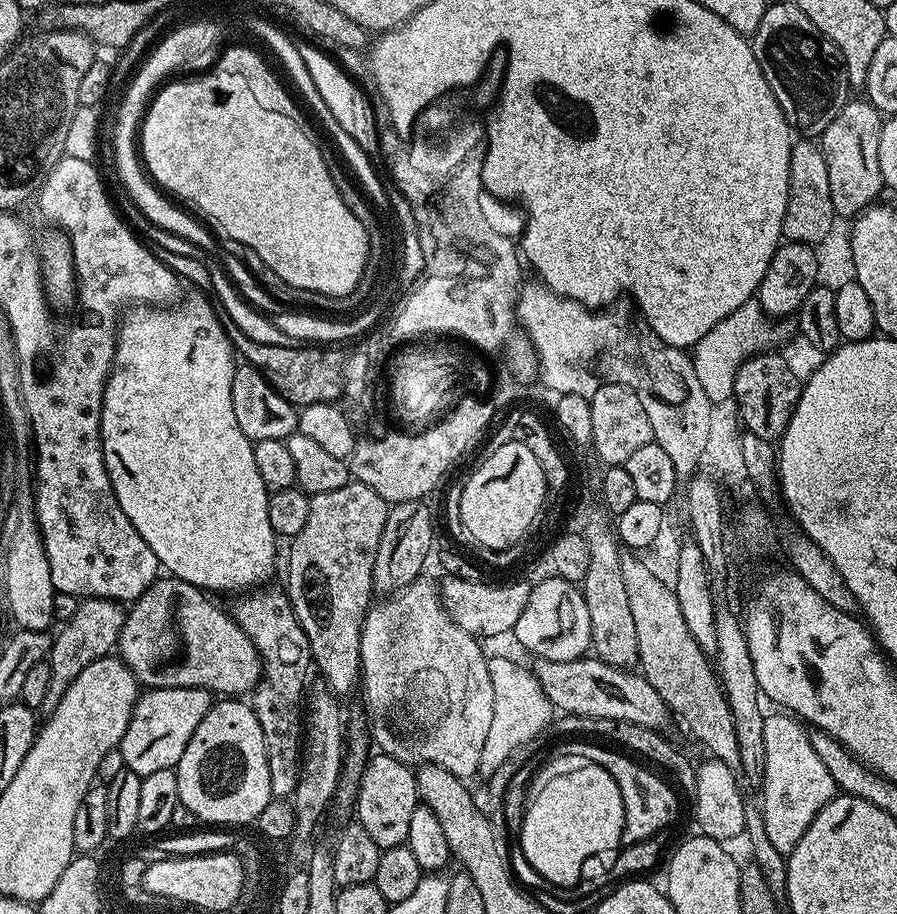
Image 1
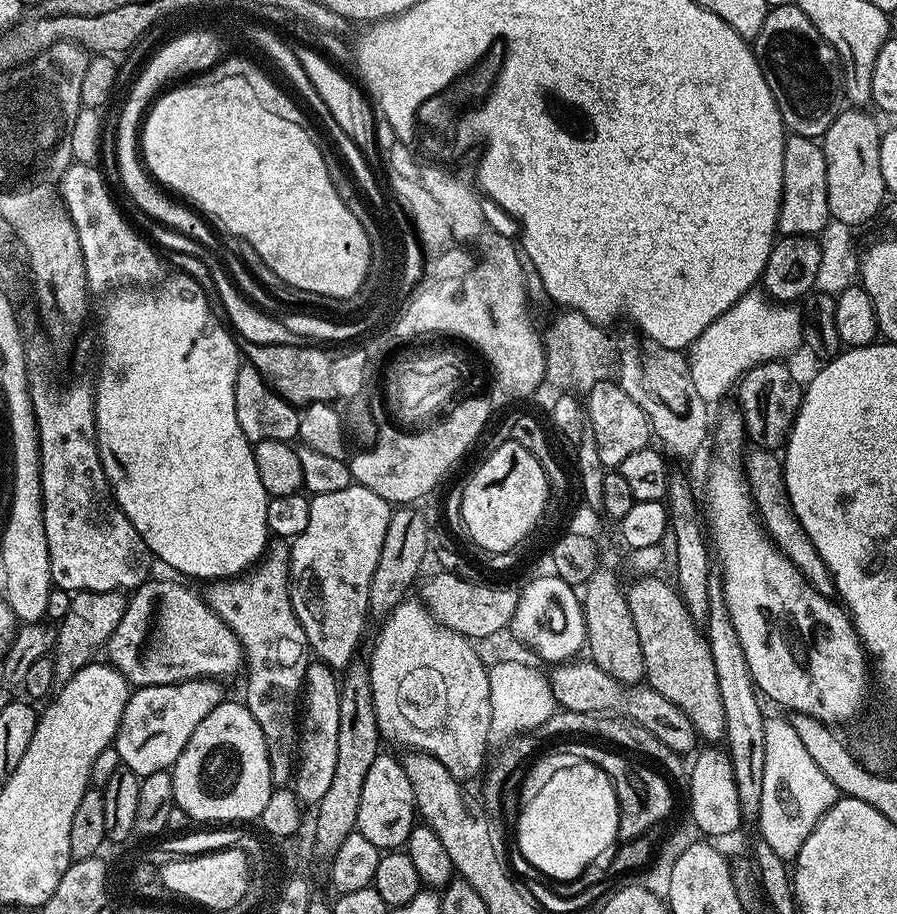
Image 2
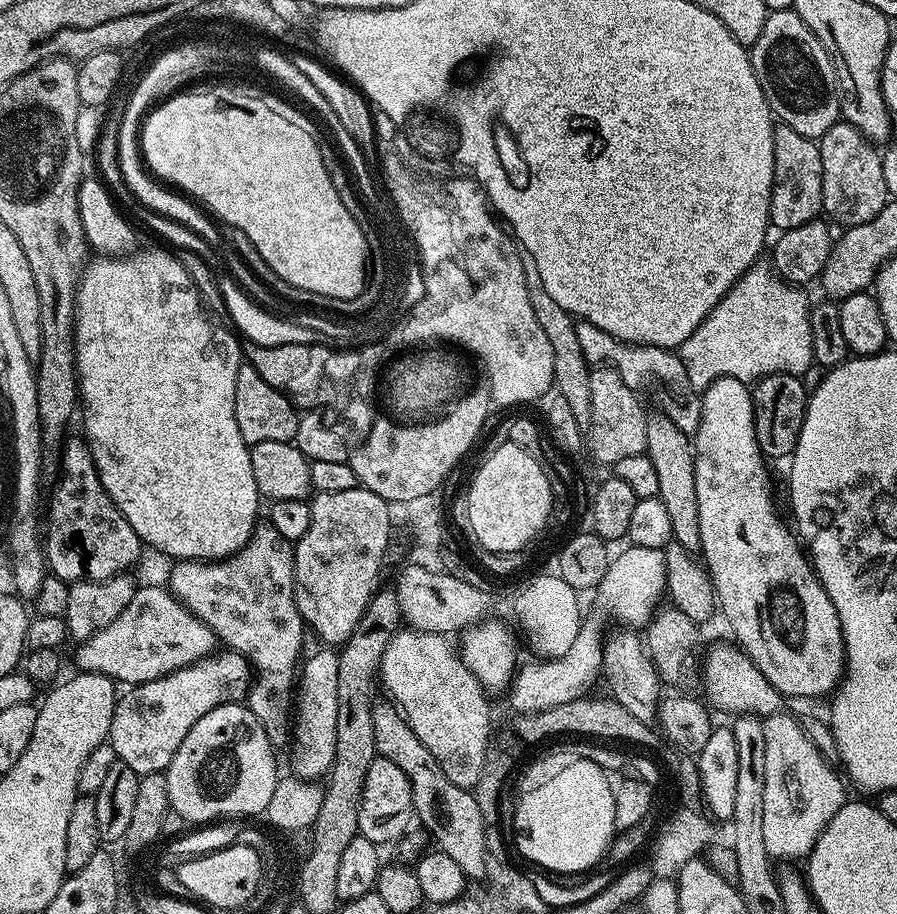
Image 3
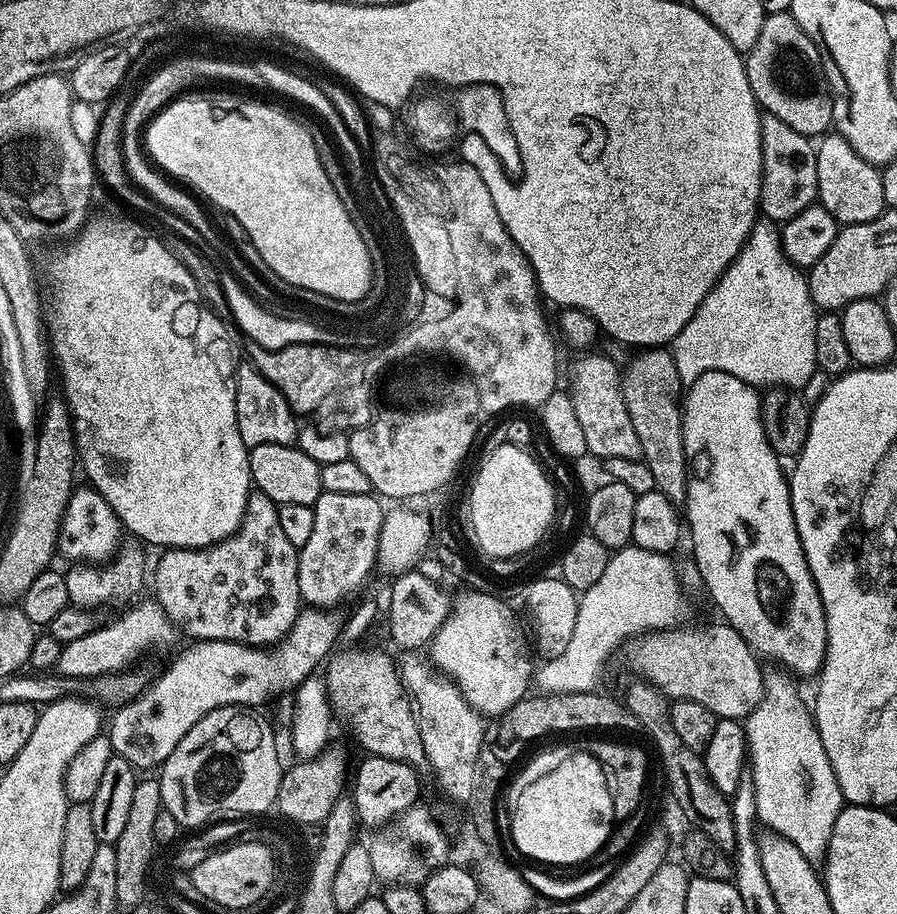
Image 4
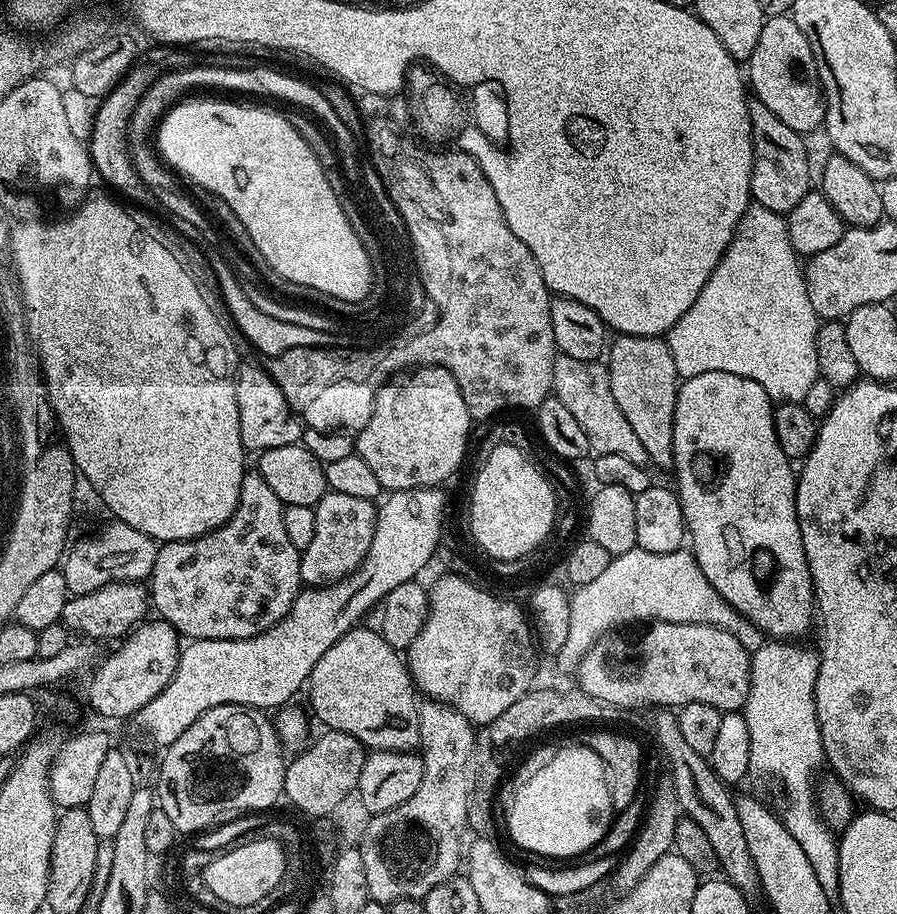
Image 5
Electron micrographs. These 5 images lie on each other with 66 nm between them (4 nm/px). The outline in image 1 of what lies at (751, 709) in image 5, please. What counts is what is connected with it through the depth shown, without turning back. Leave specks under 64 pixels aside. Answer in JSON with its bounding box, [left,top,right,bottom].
[764,714,838,854]

